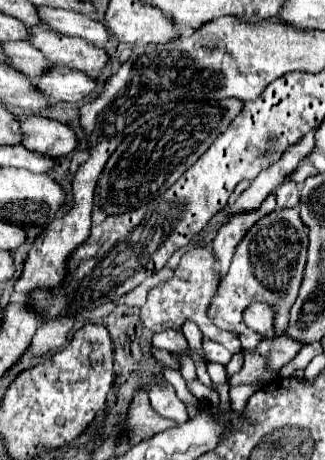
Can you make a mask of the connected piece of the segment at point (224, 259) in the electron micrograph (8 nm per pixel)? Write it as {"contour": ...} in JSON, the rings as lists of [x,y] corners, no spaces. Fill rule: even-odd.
{"contour":[[[271,193],[265,201],[263,207],[259,207],[259,211],[251,211],[251,215],[231,215],[231,219],[227,219],[227,223],[223,223],[223,227],[219,227],[215,239],[213,239],[213,251],[219,259],[217,263],[217,271],[221,273],[221,277],[227,273],[231,257],[235,253],[237,243],[243,239],[243,235],[247,233],[247,229],[259,221],[263,215],[271,213],[275,209],[275,193]]]}

